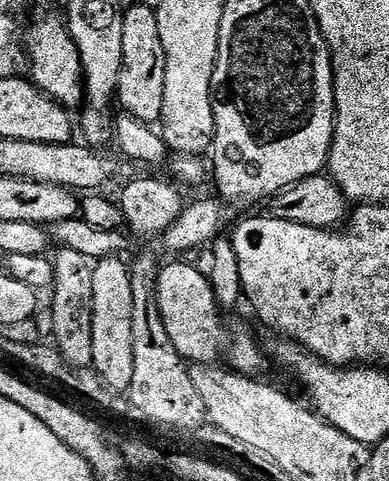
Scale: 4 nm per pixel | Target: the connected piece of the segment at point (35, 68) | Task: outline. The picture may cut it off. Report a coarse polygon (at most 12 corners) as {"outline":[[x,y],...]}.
{"outline":[[65,18],[26,33],[30,80],[65,107],[83,106],[82,51]]}

